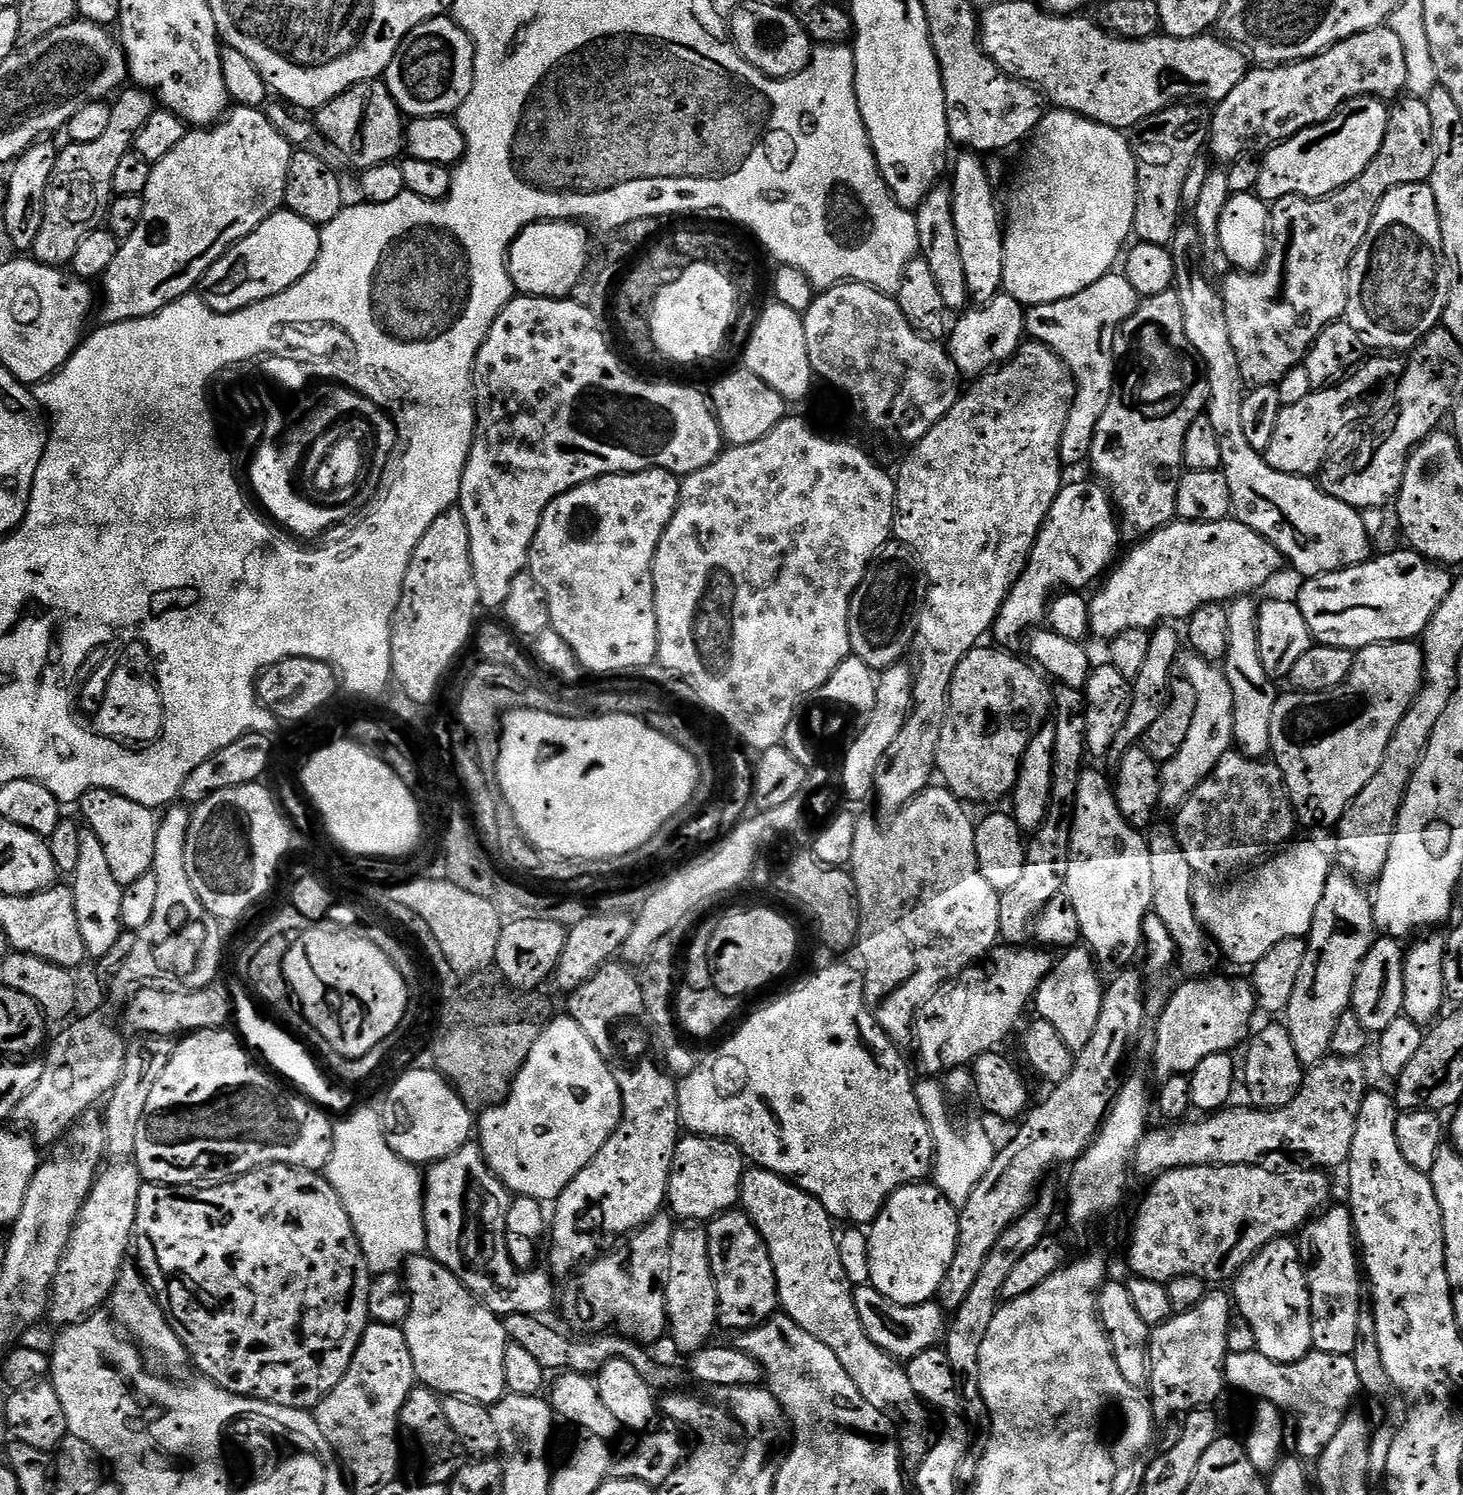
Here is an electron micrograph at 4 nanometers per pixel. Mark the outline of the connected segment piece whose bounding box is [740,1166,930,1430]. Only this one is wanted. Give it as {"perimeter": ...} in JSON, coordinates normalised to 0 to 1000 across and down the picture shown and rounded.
{"perimeter":[[[516,780],[512,781],[509,785],[509,791],[506,794],[506,805],[522,826],[522,830],[526,836],[526,840],[530,847],[530,857],[535,880],[548,887],[552,892],[556,892],[556,895],[567,900],[567,903],[570,903],[570,907],[573,908],[573,911],[576,911],[576,915],[578,916],[578,919],[581,919],[581,922],[584,924],[584,927],[586,927],[592,938],[595,938],[595,940],[597,940],[600,946],[606,948],[610,955],[617,957],[633,955],[636,942],[627,935],[627,932],[625,932],[625,927],[622,925],[620,914],[612,907],[603,903],[603,900],[600,900],[597,895],[592,892],[589,882],[586,882],[586,874],[584,874],[584,860],[578,852],[578,849],[576,847],[573,821],[565,807],[562,807],[559,801],[548,796],[538,787],[532,787]]]}

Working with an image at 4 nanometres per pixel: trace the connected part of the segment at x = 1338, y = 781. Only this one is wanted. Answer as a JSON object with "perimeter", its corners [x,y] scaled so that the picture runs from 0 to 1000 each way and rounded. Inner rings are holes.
{"perimeter":[[[956,428],[951,431],[937,431],[927,436],[927,442],[921,455],[908,463],[876,462],[872,466],[871,480],[868,482],[869,508],[876,515],[886,542],[887,549],[894,554],[913,555],[917,544],[931,531],[931,526],[942,518],[947,499],[956,483],[964,475],[973,458],[973,435],[970,430]]]}

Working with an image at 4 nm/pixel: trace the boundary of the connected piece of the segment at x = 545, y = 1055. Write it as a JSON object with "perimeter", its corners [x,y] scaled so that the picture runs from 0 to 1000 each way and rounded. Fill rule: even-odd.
{"perimeter":[[[388,678],[382,680],[375,682],[375,686],[370,689],[365,702],[362,702],[357,716],[351,721],[350,728],[348,729],[344,738],[337,738],[336,741],[330,742],[327,746],[327,760],[328,757],[327,765],[331,770],[331,777],[334,779],[337,786],[341,787],[342,792],[347,795],[348,798],[352,799],[353,801],[362,800],[370,804],[379,804],[381,802],[384,796],[387,796],[387,793],[390,793],[392,787],[407,774],[409,769],[411,769],[411,767],[414,767],[414,764],[418,761],[420,756],[424,752],[424,748],[427,746],[427,735],[421,723],[419,712],[418,711],[416,712],[416,710],[407,702],[406,697],[403,697],[401,689],[398,689],[398,686],[395,686],[395,684],[392,680]]]}

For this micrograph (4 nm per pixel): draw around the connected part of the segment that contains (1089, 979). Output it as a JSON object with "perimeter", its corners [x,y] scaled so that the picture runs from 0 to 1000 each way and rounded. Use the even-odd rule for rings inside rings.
{"perimeter":[[[743,633],[731,634],[727,639],[721,643],[719,651],[711,658],[707,667],[707,677],[712,682],[718,684],[731,702],[737,704],[745,697],[748,692],[748,686],[751,686],[751,678],[753,678],[753,669],[756,662],[755,656],[752,656],[753,648],[749,644],[748,639]]]}

